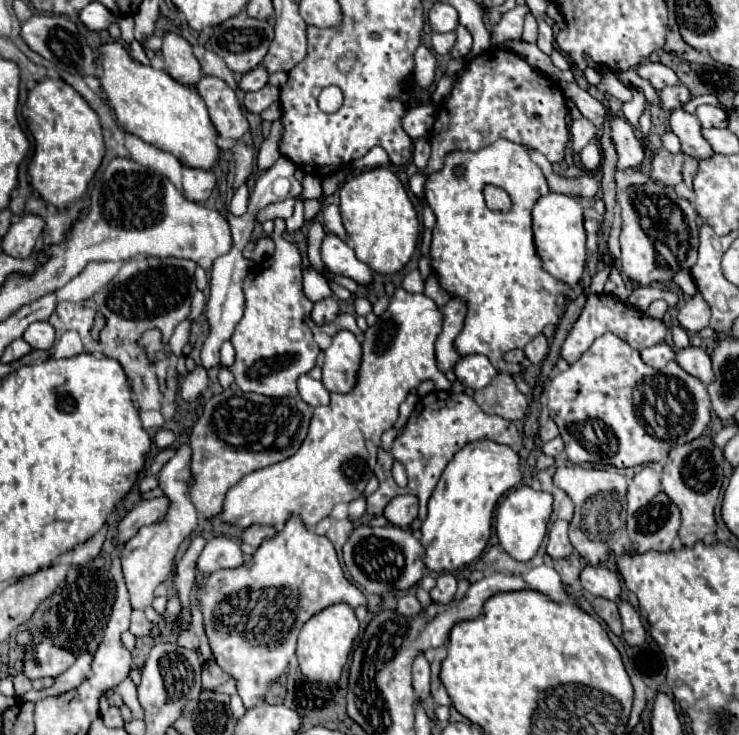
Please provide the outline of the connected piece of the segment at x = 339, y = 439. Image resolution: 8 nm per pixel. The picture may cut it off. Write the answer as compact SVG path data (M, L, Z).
M396 289L394 295L390 297L386 311L378 317L376 325L364 331L362 363L358 369L354 389L348 393L331 393L330 405L314 409L308 435L302 441L302 447L296 451L296 455L288 457L282 463L248 473L240 483L236 483L226 495L220 519L226 523L234 523L238 527L248 527L252 523L280 527L288 517L298 513L306 523L306 527L314 527L320 519L330 515L336 503L354 501L370 481L376 467L376 453L382 445L380 437L386 429L394 427L398 419L398 407L408 397L408 393L426 379L434 379L437 391L450 391L452 384L444 373L438 371L434 357L434 341L440 331L442 331L442 313L430 297L422 293L408 293L404 289Z

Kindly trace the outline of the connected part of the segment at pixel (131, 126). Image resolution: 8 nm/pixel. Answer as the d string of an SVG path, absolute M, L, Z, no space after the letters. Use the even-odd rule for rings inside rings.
M108 43L108 45L100 47L100 55L102 55L102 69L104 69L104 73L100 77L102 89L106 93L108 103L112 105L112 109L116 113L116 119L122 123L122 127L128 133L140 137L142 141L146 141L162 151L172 153L182 165L192 165L194 169L214 169L218 165L218 161L220 161L220 147L216 143L218 133L216 133L216 127L212 125L212 121L208 117L208 109L198 93L194 93L190 87L174 81L166 71L158 71L154 67L146 67L146 65L132 61L122 43Z

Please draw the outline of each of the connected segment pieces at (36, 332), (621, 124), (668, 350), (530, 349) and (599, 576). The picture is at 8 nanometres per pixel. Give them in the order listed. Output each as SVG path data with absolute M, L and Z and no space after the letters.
M36 321L24 331L24 341L34 349L50 349L54 343L54 329L46 321Z
M610 119L610 125L612 125L612 141L618 153L618 169L620 165L624 169L628 167L640 169L644 161L644 151L640 147L638 137L634 135L634 127L624 119Z
M660 343L660 345L654 345L654 347L648 347L644 349L642 353L642 361L654 369L662 369L668 361L674 359L674 351L670 345L666 343Z
M544 335L534 337L534 339L524 347L526 359L528 359L530 363L534 363L534 365L536 365L536 363L542 363L544 357L546 357L546 353L548 353L548 341L546 341Z
M586 565L580 573L580 581L582 589L594 597L604 597L608 601L618 601L620 597L620 579L604 565Z

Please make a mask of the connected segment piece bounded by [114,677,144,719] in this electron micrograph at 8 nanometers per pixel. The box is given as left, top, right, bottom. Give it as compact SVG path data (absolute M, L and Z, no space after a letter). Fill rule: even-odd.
M126 677L118 687L114 687L116 693L120 693L120 697L124 699L124 705L132 711L132 717L134 719L142 719L144 717L144 711L136 699L136 685Z

